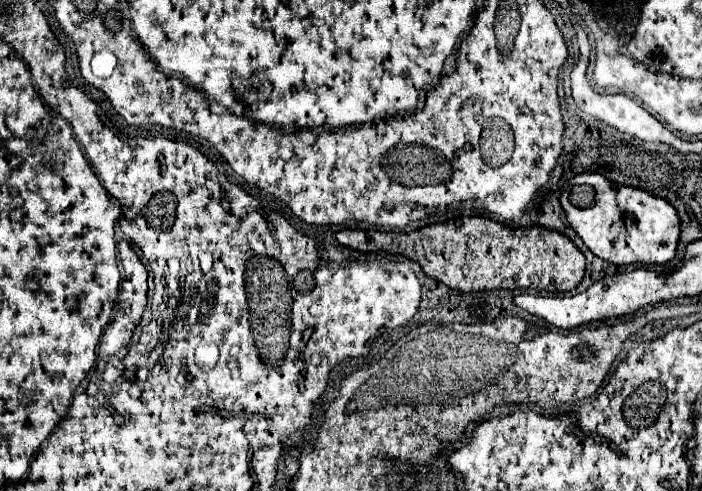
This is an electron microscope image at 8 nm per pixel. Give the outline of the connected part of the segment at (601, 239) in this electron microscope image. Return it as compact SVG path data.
M599 172L577 174L569 182L571 184L563 190L559 202L571 228L595 256L615 266L665 264L675 256L681 224L677 210L669 202L655 198L645 190L609 182Z

